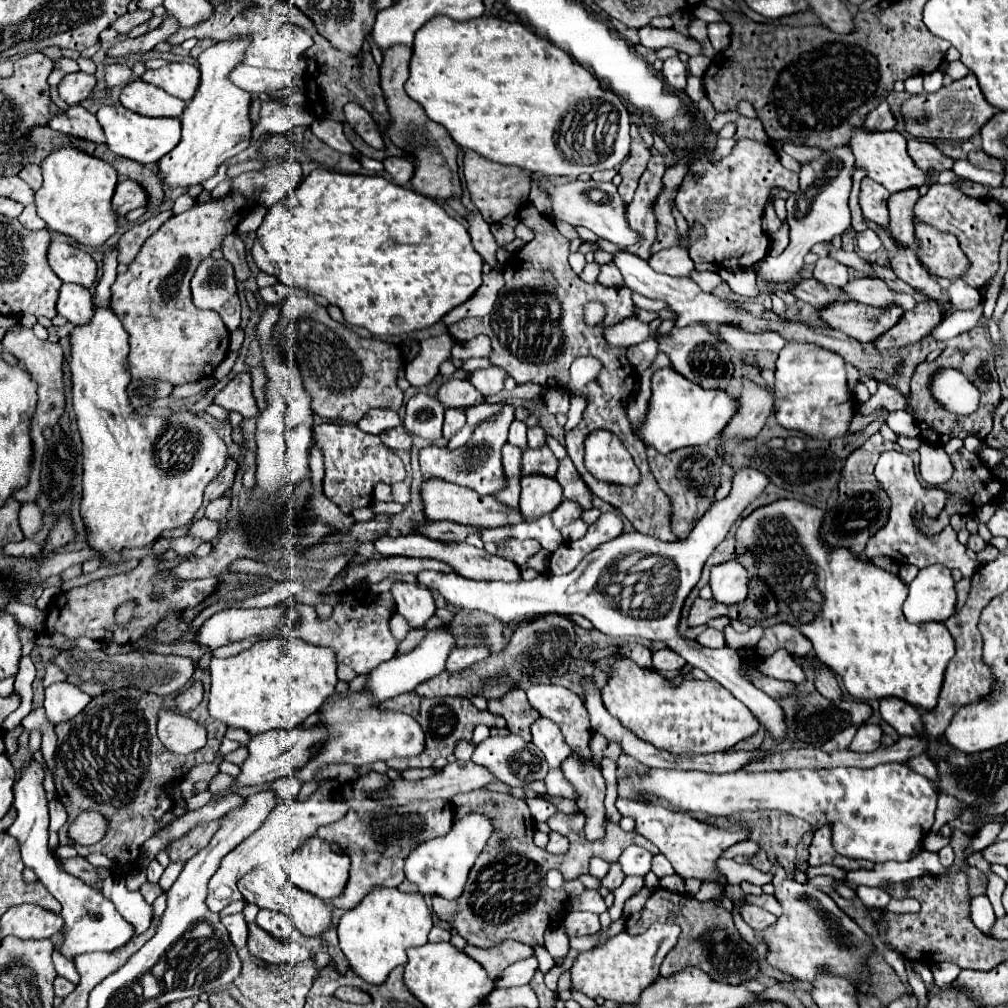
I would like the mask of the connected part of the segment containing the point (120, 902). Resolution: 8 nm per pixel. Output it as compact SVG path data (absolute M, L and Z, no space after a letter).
M109 875L103 881L103 895L107 895L113 905L117 907L117 911L125 917L125 921L129 921L135 929L135 935L141 935L149 929L151 921L153 921L153 905L149 905L143 895L137 891L129 891L125 887L125 879L117 877L117 875Z

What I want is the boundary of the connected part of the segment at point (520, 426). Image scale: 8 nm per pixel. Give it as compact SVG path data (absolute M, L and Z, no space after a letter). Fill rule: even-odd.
M513 419L513 423L509 425L509 443L517 445L521 449L527 447L527 425L525 425L525 421Z

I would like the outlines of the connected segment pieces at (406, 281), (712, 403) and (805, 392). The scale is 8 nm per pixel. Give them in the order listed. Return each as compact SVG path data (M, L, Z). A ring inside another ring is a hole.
M315 169L309 173L309 177L303 179L303 183L295 189L295 193L291 193L287 199L275 203L273 207L267 209L267 215L261 223L261 227L257 229L257 239L255 245L251 249L251 255L255 259L255 265L267 273L267 275L275 275L281 283L293 287L293 289L303 289L307 293L315 293L325 297L331 305L337 305L343 311L343 317L347 323L351 325L359 325L369 329L373 335L401 335L401 333L411 333L417 329L425 329L435 325L437 321L441 321L451 309L455 309L457 305L465 303L481 285L481 267L483 267L483 257L479 257L479 253L475 253L473 245L471 245L471 237L467 233L467 229L457 223L453 217L449 217L445 213L445 209L435 203L433 199L415 193L411 189L405 189L401 185L395 185L383 177L369 177L369 175L343 175L337 171L329 171L329 169Z
M671 367L657 369L651 375L651 399L647 413L643 415L639 427L633 431L647 447L667 455L681 447L705 445L715 439L721 429L735 415L737 403L725 391L719 389L703 389L693 381L687 381Z
M787 343L785 349L779 351L773 393L777 423L789 431L801 431L813 439L831 441L835 437L843 437L855 415L855 407L841 407L853 399L843 359L817 345Z

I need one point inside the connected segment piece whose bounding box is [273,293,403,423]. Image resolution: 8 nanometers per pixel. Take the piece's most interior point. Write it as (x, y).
(345, 375)

